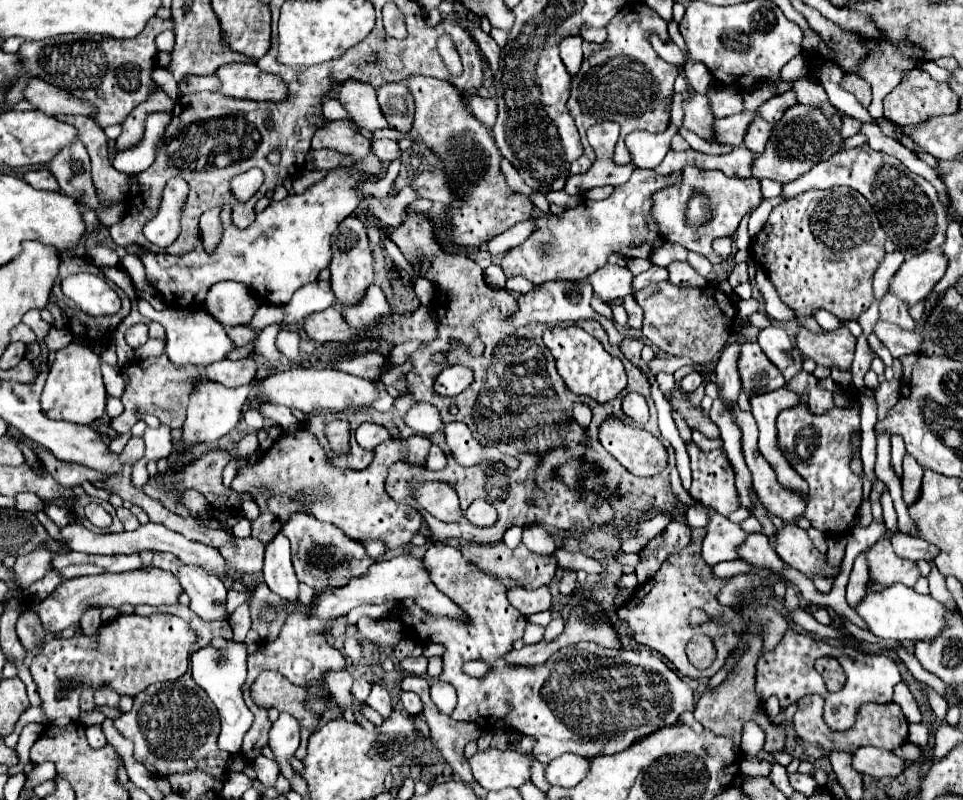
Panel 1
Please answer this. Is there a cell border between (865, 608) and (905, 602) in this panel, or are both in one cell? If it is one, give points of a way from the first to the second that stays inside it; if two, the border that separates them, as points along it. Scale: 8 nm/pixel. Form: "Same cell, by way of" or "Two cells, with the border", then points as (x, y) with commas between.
Same cell, by way of (885, 603)

